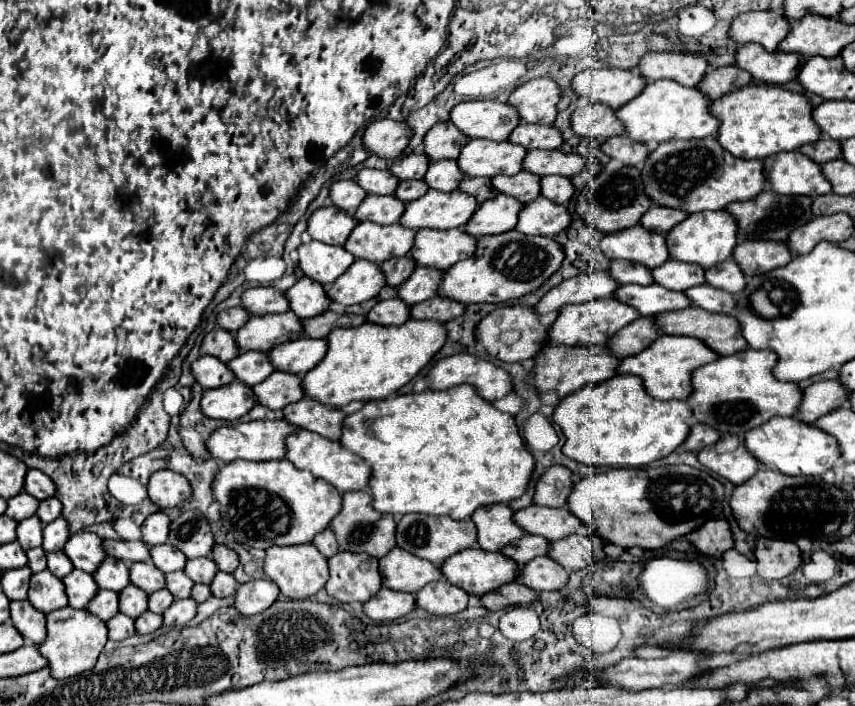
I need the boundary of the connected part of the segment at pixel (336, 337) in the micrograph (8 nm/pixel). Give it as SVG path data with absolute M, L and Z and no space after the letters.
M406 321L400 327L364 323L360 327L334 329L326 337L328 351L324 359L302 377L304 397L336 409L342 409L350 401L368 403L386 399L414 379L444 341L446 331L438 321Z

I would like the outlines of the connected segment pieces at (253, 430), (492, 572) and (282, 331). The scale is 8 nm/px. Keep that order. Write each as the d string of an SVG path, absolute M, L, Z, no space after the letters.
M250 421L250 423L236 423L236 425L224 425L212 431L212 435L206 439L206 449L212 455L212 459L222 461L222 463L230 463L236 459L246 459L246 461L272 461L272 459L282 459L284 457L284 445L282 441L286 439L286 435L290 435L292 431L300 431L294 429L294 425L290 425L288 421Z
M470 547L448 557L440 565L440 573L468 595L482 595L498 589L504 583L516 581L518 565L514 565L514 561L506 561L502 553Z
M294 313L266 315L266 317L250 317L238 331L236 343L240 351L262 351L268 353L274 345L292 341L302 335L302 327L298 325L298 317Z

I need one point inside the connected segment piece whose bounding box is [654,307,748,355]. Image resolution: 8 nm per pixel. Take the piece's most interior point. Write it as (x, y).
(721, 333)

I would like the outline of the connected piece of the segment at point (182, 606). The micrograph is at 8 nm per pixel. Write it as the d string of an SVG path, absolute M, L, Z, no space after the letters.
M188 597L182 601L174 601L164 613L164 627L178 627L178 625L186 625L192 617L196 615L196 603Z

